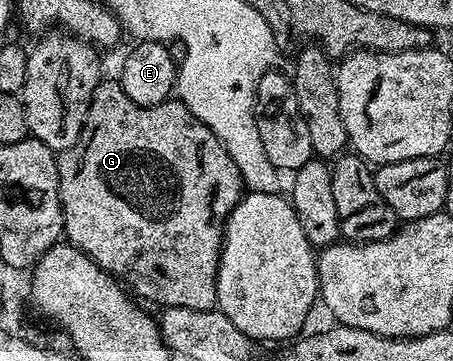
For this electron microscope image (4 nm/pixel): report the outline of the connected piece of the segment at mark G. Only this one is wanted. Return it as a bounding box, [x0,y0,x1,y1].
[58,80,246,311]

